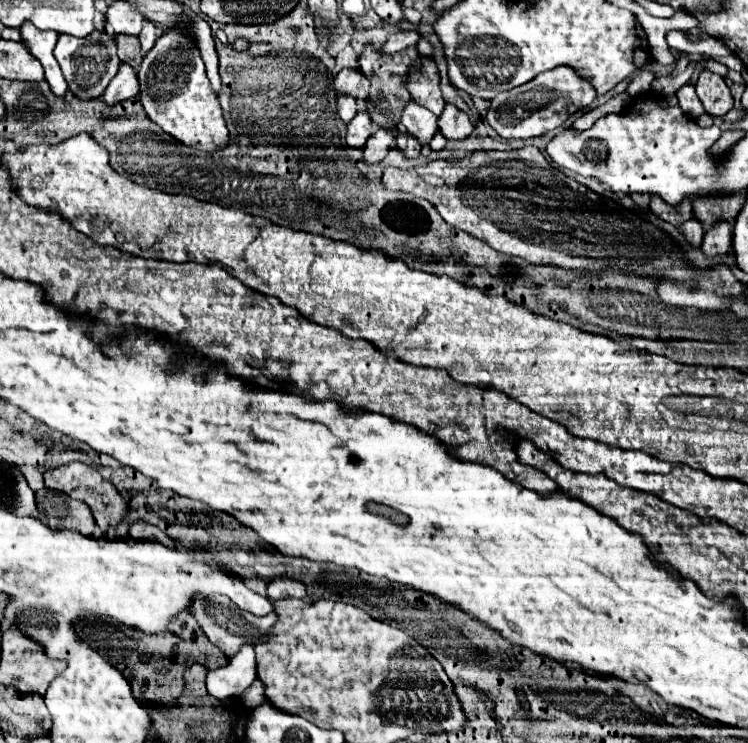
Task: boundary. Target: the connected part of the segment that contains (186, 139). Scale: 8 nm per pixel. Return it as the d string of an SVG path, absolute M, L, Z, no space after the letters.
M180 13L178 21L168 31L164 31L154 47L144 55L138 69L140 101L146 115L168 135L200 151L214 153L218 147L228 143L228 129L222 117L222 107L206 77L206 67L196 39L186 33L188 25L192 25L190 17Z

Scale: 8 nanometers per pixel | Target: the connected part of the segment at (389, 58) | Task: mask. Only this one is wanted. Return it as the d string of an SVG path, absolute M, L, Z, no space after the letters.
M364 45L362 55L360 55L360 71L372 81L372 93L370 93L370 105L368 105L368 113L372 117L372 121L384 129L396 127L396 123L400 121L400 111L404 109L406 101L410 101L410 93L404 87L404 79L408 75L408 71L412 67L420 67L420 55L418 51L412 47L400 53L388 55L380 49L374 49L374 45Z

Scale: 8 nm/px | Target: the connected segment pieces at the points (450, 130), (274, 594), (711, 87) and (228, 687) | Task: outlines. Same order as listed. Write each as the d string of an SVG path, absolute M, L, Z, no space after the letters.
M446 103L442 115L438 117L438 127L446 139L464 139L472 133L474 125L466 111L460 111L456 105Z
M276 577L276 581L272 579L268 583L268 593L266 593L272 601L276 599L286 599L286 597L296 597L296 599L304 599L306 597L306 587L302 581L298 579L290 579L290 577Z
M702 71L698 81L696 81L696 93L706 109L708 115L724 115L726 111L732 109L732 95L730 89L724 81L724 77L712 73L712 71Z
M240 649L236 657L228 659L228 665L220 671L210 671L206 677L208 693L220 701L228 697L240 697L244 689L256 679L256 659L254 649Z

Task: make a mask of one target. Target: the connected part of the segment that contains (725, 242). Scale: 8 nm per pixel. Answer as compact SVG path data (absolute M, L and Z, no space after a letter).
M716 221L702 241L702 249L706 255L722 255L732 247L732 223L730 221Z

